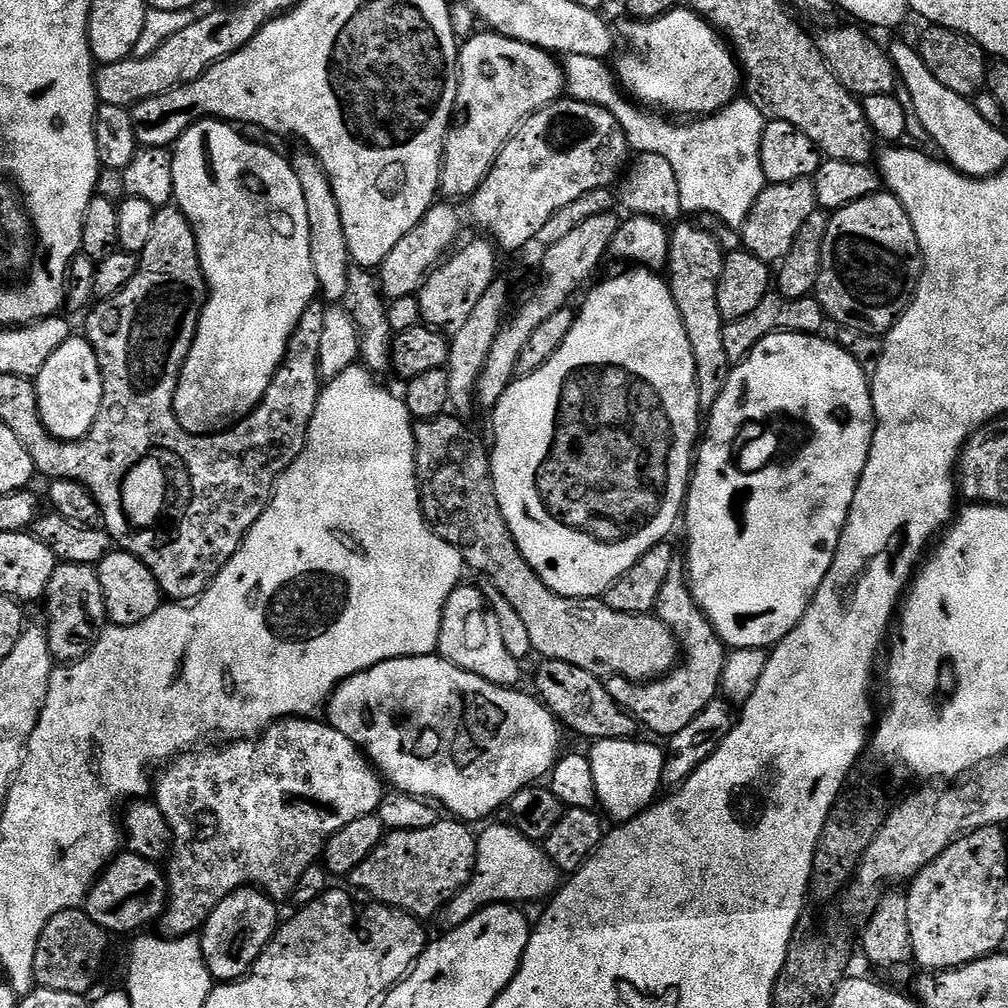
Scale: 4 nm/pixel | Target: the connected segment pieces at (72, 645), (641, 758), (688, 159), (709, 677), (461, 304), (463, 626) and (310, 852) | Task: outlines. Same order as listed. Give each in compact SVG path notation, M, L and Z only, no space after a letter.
M57 563L54 574L43 594L44 616L52 659L56 662L75 662L87 656L100 639L100 633L108 620L104 608L102 582L91 564Z
M640 738L597 740L587 753L594 770L594 786L599 807L605 808L616 822L632 820L648 811L657 799L656 791L664 784L665 749L656 744L643 744Z
M567 57L562 64L567 95L571 99L610 110L610 114L618 118L618 126L622 126L633 153L649 152L666 158L673 166L678 185L681 186L681 206L685 213L705 212L708 216L717 216L721 225L743 229L754 202L758 202L758 194L762 194L766 186L760 157L762 130L766 121L758 106L746 98L737 98L721 112L707 118L673 122L663 115L645 110L637 101L625 95L615 71L606 65L600 58Z
M677 562L670 566L670 574L666 574L666 583L662 586L662 594L658 594L654 612L674 634L682 659L672 671L656 680L633 682L621 676L610 676L606 683L610 698L614 698L622 710L629 712L641 729L649 728L656 736L670 738L678 734L678 730L690 726L690 722L694 722L694 718L698 718L698 714L702 714L702 710L706 710L706 706L717 699L726 646L704 611L694 602L683 563Z
M480 239L484 240L472 240L465 248L457 247L443 263L424 277L418 293L422 306L420 319L437 332L451 334L462 330L462 325L470 319L470 314L477 308L482 294L486 294L486 290L490 290L490 286L498 279L497 249L491 239Z
M461 583L460 587L455 588L446 602L442 614L439 655L462 670L478 674L478 678L486 682L503 688L516 688L520 680L521 661L507 652L506 645L502 642L498 618L486 602L480 587L468 583Z
M285 718L278 720L275 724L271 724L265 732L261 732L259 736L251 740L228 742L223 746L204 746L199 750L185 752L171 761L161 771L165 772L160 777L158 775L155 777L154 803L162 810L162 814L166 814L166 822L170 822L170 830L174 841L170 859L166 864L168 904L164 907L164 914L158 921L159 935L165 938L175 938L199 933L203 929L205 922L210 918L213 910L230 893L237 892L240 888L259 888L271 900L277 902L291 901L294 886L298 886L298 878L302 878L302 873L310 870L310 866L323 857L324 847L328 839L334 834L338 834L338 830L342 830L342 826L350 826L350 822L354 822L354 818L362 818L375 813L386 791L379 771L374 767L372 761L361 752L359 744L350 742L350 738L346 738L346 734L334 730L331 724L327 722L319 724L318 721L319 719L316 718Z

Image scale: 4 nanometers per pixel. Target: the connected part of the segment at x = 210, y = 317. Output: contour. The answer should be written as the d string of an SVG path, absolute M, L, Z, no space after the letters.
M209 118L187 128L176 141L172 152L174 204L192 224L204 281L208 283L208 299L204 302L196 337L180 371L180 381L174 394L174 414L181 426L195 436L210 436L213 432L225 431L240 423L259 406L274 374L280 369L280 363L288 353L289 338L294 334L304 311L318 296L318 278L314 274L314 262L310 262L310 218L306 218L306 198L302 198L302 185L298 182L298 174L294 174L291 163L268 147L267 143L250 142L231 123Z

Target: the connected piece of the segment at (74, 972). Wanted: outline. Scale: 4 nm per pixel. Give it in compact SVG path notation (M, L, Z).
M80 908L62 910L46 922L42 938L38 938L37 953L34 957L34 980L39 987L50 990L66 990L70 994L84 996L96 984L104 959L108 956L110 933L94 918L90 918Z

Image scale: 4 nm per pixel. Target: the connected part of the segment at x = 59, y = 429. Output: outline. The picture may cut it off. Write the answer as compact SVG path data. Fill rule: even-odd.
M73 334L69 340L62 342L62 346L46 358L46 366L42 366L40 373L34 377L34 383L40 421L54 438L81 440L92 429L102 406L104 379L96 351L87 338Z

